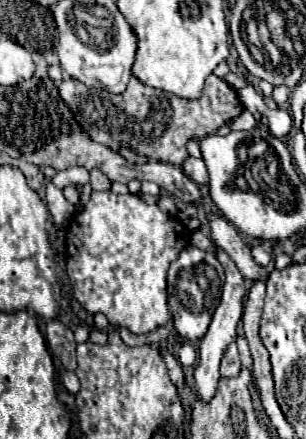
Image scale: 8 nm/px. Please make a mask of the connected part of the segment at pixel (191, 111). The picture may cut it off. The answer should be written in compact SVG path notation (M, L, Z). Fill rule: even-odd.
M209 75L205 81L205 89L201 99L189 101L175 97L171 93L153 89L143 85L139 79L131 77L127 91L123 95L113 95L105 89L85 87L81 81L67 79L59 85L59 95L73 111L77 123L95 139L107 147L129 145L133 151L153 157L163 163L171 163L181 167L183 161L189 157L187 141L189 139L203 139L225 123L231 123L235 117L241 115L243 107L237 97L237 91L221 77Z

